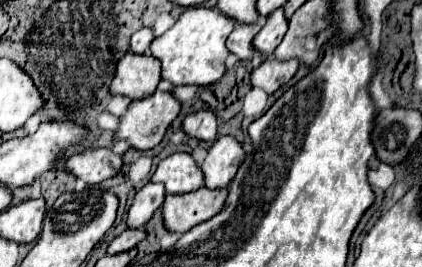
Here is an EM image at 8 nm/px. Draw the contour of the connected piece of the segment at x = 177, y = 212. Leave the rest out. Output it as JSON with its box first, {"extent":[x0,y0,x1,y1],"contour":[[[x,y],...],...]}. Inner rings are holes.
{"extent":[163,187,227,233],"contour":[[[199,187],[189,193],[181,195],[167,195],[163,203],[163,219],[169,231],[185,233],[191,227],[207,221],[209,217],[217,215],[227,199],[227,187],[223,189],[209,189]]]}

